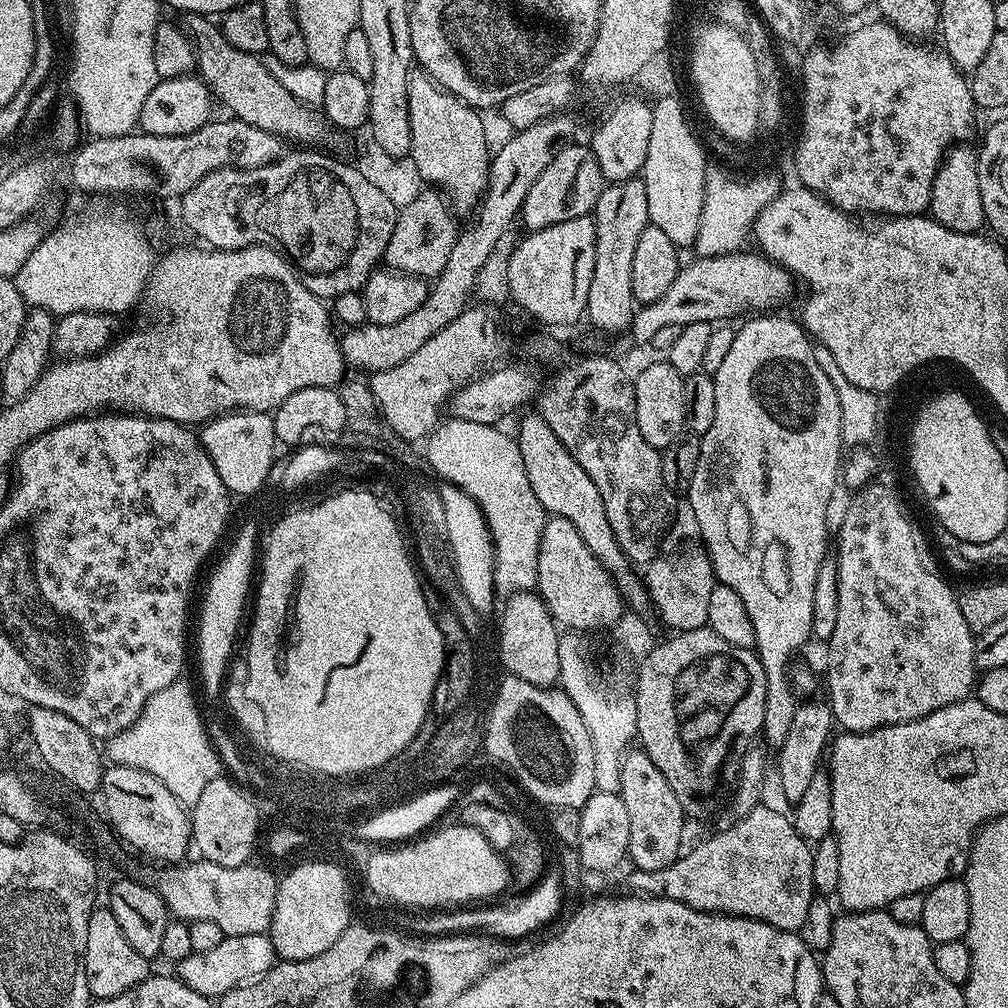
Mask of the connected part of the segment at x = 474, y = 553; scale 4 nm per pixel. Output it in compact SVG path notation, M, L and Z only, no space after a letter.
M447 482L439 485L438 491L444 503L448 503L448 528L451 533L448 540L452 543L452 559L456 565L456 576L460 579L460 588L470 598L470 606L481 614L488 614L492 608L492 599L497 599L496 584L492 581L494 567L494 549L492 538L488 535L488 523L480 507L461 488Z

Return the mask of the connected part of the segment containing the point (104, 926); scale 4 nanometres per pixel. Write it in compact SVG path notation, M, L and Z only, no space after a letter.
M97 906L90 914L90 927L86 930L86 950L84 951L84 969L88 991L97 1000L114 998L134 986L138 986L150 975L149 957L138 954L130 942L126 942L126 934L114 919L114 914L107 906Z

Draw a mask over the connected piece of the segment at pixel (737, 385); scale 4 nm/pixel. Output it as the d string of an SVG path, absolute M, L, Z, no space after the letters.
M756 314L753 320L745 319L744 325L735 329L736 337L731 343L730 352L718 367L714 376L714 423L704 436L699 437L700 453L698 454L698 470L694 470L694 482L690 482L686 493L688 504L692 507L692 516L696 519L696 528L700 531L703 547L706 549L712 568L716 572L717 581L721 585L734 590L745 604L746 613L753 623L756 642L754 651L759 656L764 673L766 674L766 714L762 740L779 750L782 742L786 742L786 734L794 722L794 714L798 707L798 700L794 695L793 681L790 679L790 669L787 664L791 662L792 655L803 646L812 636L812 615L814 614L814 586L818 578L818 570L830 552L830 532L828 536L828 507L832 504L832 491L842 476L842 416L839 413L838 394L831 385L830 378L822 372L814 358L814 344L807 332L795 319L787 320L784 314Z

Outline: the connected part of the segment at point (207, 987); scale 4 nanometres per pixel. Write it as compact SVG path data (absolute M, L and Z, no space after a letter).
M265 933L238 934L225 936L223 942L218 946L213 946L211 950L192 951L175 965L174 975L182 982L186 982L190 990L198 990L198 994L209 998L219 998L238 986L253 984L254 981L265 976L277 960L271 939Z

